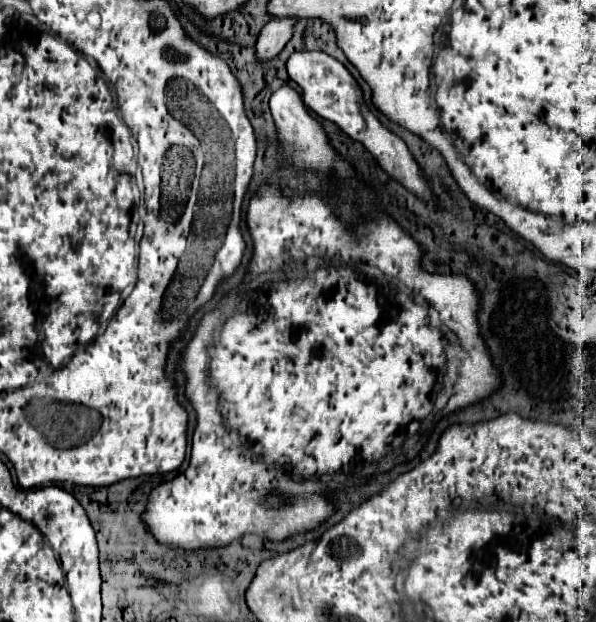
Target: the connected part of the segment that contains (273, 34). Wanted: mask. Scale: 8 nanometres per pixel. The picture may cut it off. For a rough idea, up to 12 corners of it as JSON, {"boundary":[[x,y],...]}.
{"boundary":[[297,17],[271,19],[259,33],[257,57],[271,59],[293,37]]}

